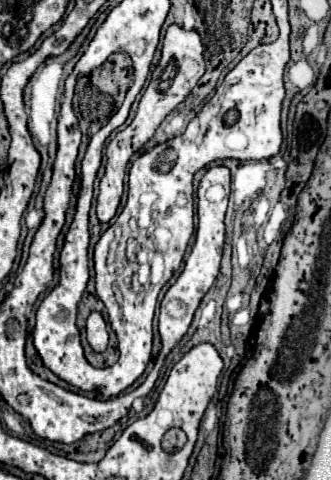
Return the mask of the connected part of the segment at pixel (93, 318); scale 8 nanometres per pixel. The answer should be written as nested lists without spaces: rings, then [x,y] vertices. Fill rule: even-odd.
[[[90,313],[86,321],[86,339],[90,347],[100,353],[106,351],[108,347],[108,331],[106,331],[106,321],[100,313]]]

